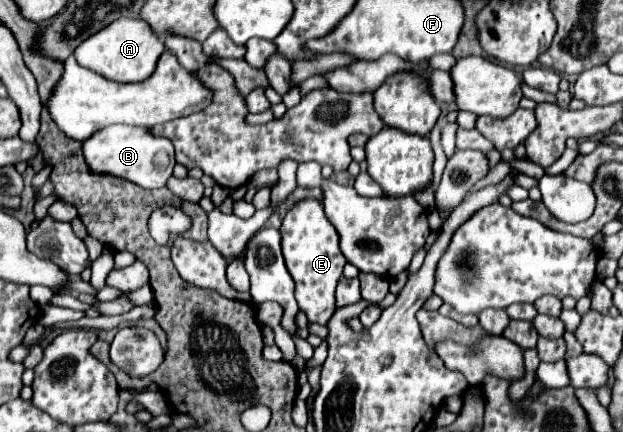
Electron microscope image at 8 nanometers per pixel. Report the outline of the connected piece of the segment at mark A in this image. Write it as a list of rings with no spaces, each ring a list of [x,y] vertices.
[[[122,18],[102,28],[102,32],[96,32],[94,36],[86,38],[76,48],[74,56],[80,66],[106,76],[108,80],[142,82],[154,72],[162,52],[164,52],[164,44],[156,36],[156,32],[150,28],[148,22],[144,22],[142,18]]]

